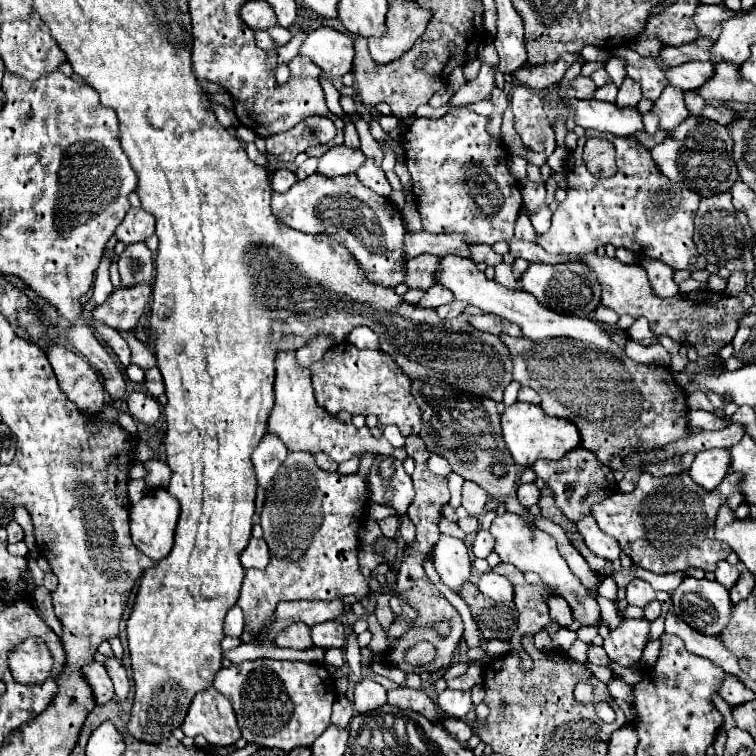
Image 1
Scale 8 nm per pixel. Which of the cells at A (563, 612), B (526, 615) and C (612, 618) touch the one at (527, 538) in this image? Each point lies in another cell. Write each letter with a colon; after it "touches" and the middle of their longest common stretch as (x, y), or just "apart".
A: touches (567, 602)
B: touches (513, 564)
C: touches (599, 607)

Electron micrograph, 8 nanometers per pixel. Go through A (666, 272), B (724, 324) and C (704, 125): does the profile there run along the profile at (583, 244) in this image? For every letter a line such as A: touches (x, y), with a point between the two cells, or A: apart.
A: touches (661, 260)
B: touches (585, 254)
C: touches (672, 180)

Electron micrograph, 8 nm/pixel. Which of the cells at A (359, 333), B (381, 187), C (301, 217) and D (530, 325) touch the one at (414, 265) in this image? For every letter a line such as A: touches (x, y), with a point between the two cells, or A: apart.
A: apart
B: apart
C: touches (404, 271)
D: touches (436, 270)

